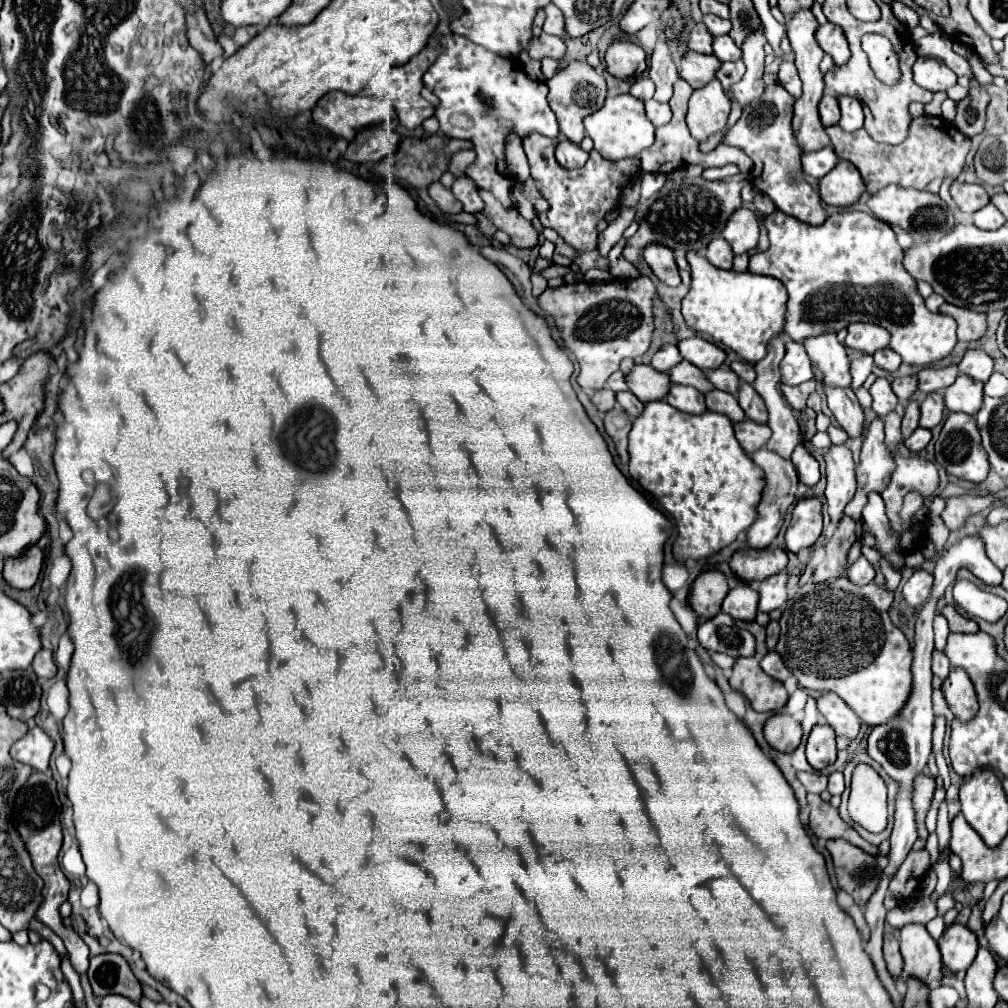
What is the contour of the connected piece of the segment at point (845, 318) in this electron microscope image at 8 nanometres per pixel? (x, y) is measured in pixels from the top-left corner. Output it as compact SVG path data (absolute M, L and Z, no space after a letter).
M844 210L826 218L820 226L804 224L802 220L784 212L772 212L766 216L764 226L768 230L770 248L766 252L750 256L750 272L778 278L788 290L788 306L784 316L784 332L800 342L812 336L838 332L852 322L872 322L886 328L892 334L890 348L902 356L902 362L928 366L944 360L956 346L956 322L940 312L930 312L924 306L924 298L916 290L916 280L902 264L904 250L896 242L892 228L866 212Z

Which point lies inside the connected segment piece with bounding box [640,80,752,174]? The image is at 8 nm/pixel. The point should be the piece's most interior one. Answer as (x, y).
(674, 148)

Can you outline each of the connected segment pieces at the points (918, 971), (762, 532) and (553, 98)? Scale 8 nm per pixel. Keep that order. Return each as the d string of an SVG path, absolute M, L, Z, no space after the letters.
M908 924L900 930L900 952L904 958L904 972L908 976L914 976L926 984L942 980L942 958L938 952L938 944L922 924Z
M760 448L756 454L752 454L752 460L766 472L766 486L762 490L762 502L758 506L758 520L748 528L748 546L762 550L762 548L768 548L768 544L778 536L784 514L788 506L796 500L794 492L798 488L798 474L790 460L784 460L778 454L772 454L768 448Z
M570 62L566 68L558 70L550 80L546 80L546 84L550 88L548 102L550 102L550 108L554 110L554 114L558 118L560 132L568 140L580 144L582 138L584 138L584 126L582 126L584 116L596 112L604 104L604 98L606 98L606 80L604 80L604 76L598 74L586 62Z

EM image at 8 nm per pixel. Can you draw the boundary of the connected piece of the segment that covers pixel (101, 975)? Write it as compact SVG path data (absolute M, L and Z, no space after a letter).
M98 954L90 958L88 978L94 996L98 998L104 998L108 994L120 994L132 1002L138 1002L142 998L140 982L120 954Z

